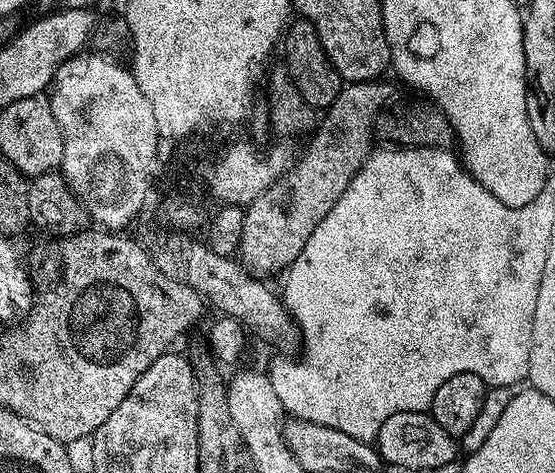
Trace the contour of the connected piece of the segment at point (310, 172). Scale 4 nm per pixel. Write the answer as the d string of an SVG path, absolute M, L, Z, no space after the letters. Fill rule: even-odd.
M386 80L352 82L343 85L336 100L332 100L332 104L326 107L316 129L309 135L310 143L307 144L306 151L303 154L299 153L294 165L286 173L281 174L263 194L256 196L254 202L245 207L237 257L251 275L267 276L266 274L278 273L281 275L289 270L296 256L304 252L304 244L308 242L308 236L312 236L316 224L320 224L320 220L324 220L324 216L328 216L332 208L339 206L348 184L352 184L356 172L360 172L362 165L370 159L376 146L374 121L393 94L394 90Z

